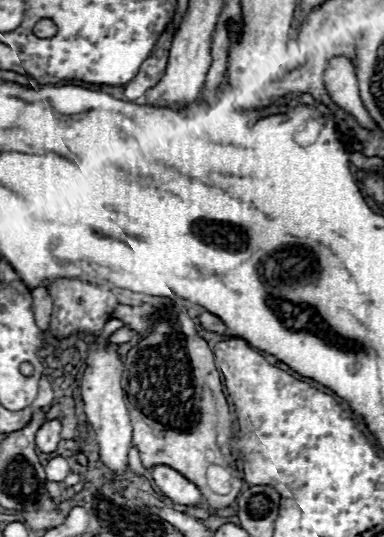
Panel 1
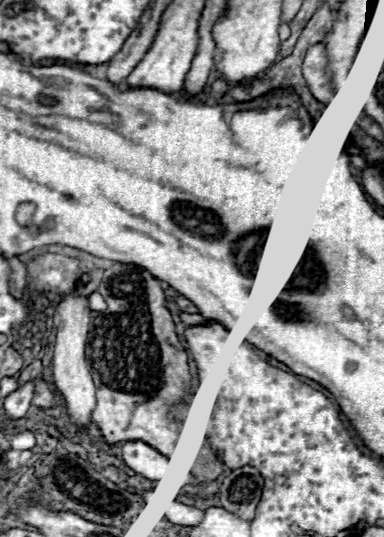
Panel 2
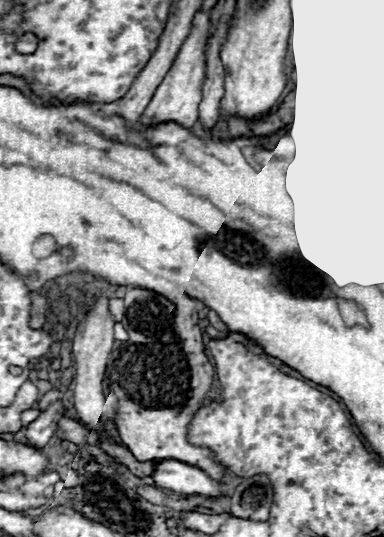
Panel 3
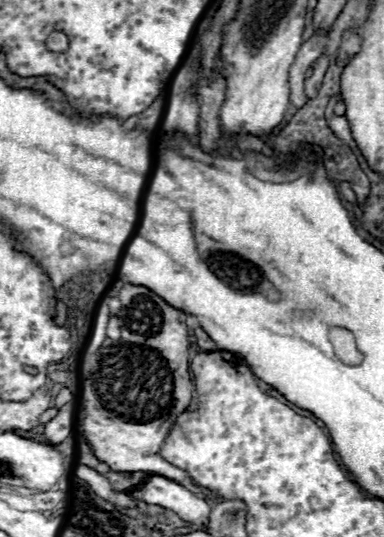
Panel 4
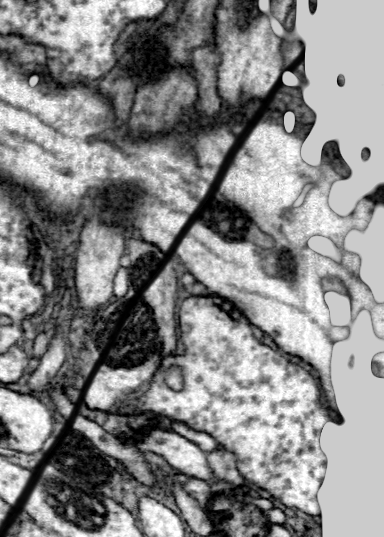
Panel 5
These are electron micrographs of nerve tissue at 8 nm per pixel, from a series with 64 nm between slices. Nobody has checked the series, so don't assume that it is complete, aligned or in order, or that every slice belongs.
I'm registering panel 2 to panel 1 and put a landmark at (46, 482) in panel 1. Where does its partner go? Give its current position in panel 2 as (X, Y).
(11, 451)

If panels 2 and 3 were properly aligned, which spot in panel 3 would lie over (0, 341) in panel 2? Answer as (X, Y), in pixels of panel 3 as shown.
(17, 374)

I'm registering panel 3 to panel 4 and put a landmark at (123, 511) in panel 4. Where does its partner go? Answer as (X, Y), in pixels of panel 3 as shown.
(148, 495)

